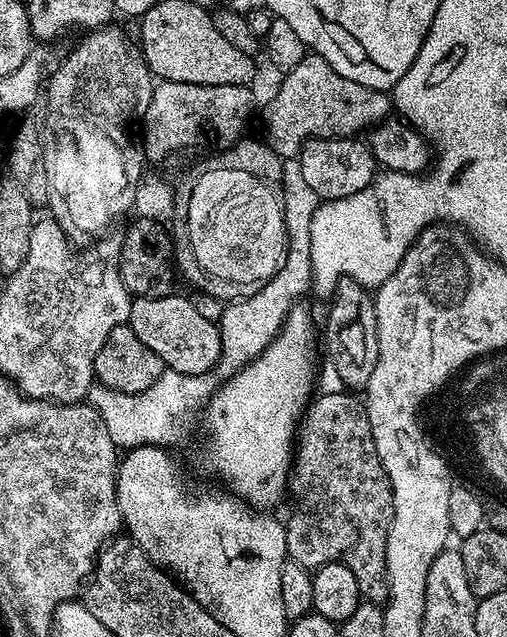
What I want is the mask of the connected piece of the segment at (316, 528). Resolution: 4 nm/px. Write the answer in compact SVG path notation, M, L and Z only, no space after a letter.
M346 390L316 394L300 418L289 472L289 499L291 495L295 504L291 516L285 519L287 559L308 569L324 567L327 563L346 565L353 577L357 577L360 596L368 603L382 604L387 597L385 545L393 517L393 493L381 457L377 457L364 404L351 395L354 394Z

